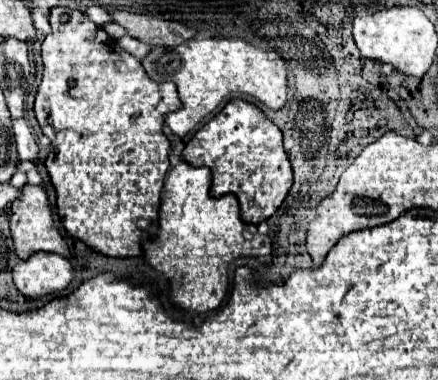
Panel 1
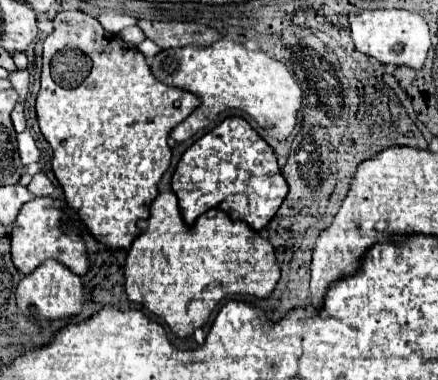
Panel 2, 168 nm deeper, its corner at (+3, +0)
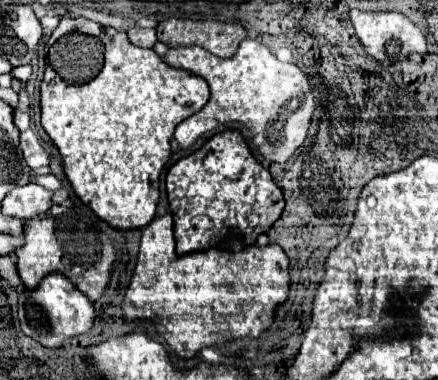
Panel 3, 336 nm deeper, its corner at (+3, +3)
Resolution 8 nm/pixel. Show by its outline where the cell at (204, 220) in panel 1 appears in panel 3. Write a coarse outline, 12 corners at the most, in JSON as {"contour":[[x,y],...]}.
{"contour":[[173,216],[143,228],[121,302],[175,356],[259,334],[287,300],[265,248],[177,256]]}

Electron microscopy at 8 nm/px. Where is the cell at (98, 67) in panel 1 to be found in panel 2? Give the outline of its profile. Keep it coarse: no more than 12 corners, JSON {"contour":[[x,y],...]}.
{"contour":[[81,11],[37,119],[67,205],[129,249],[199,99]]}

